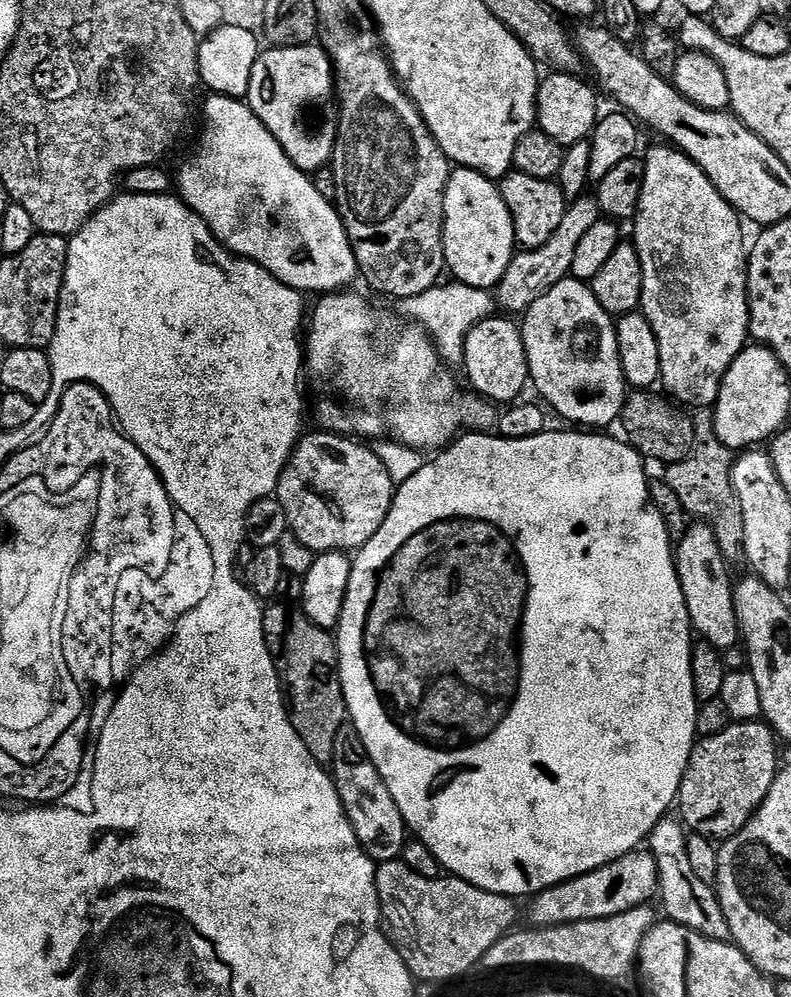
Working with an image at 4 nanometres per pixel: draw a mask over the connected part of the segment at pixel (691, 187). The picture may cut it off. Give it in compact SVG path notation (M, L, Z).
M661 145L652 147L644 154L645 182L632 219L632 243L639 254L643 272L640 312L628 313L622 319L647 318L658 338L663 391L685 407L702 409L715 405L724 372L750 340L748 241L744 238L739 212L714 187L705 172L683 152Z

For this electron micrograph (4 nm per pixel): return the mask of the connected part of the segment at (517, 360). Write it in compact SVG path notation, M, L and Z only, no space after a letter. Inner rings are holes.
M489 318L476 324L464 339L462 365L468 371L468 380L473 389L489 402L508 406L519 401L524 387L530 384L527 352L524 349L523 334L516 324L508 320Z

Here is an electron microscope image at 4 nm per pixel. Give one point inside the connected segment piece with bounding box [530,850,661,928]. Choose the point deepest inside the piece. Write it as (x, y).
(627, 883)

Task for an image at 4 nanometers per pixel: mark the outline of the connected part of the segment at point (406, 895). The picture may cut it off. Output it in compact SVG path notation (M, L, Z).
M403 859L399 860L385 860L377 867L376 870L376 893L380 899L382 905L382 916L386 921L387 927L392 927L391 935L398 941L399 947L402 949L402 955L404 962L407 964L410 971L412 971L413 977L417 981L420 980L456 980L459 976L464 976L471 970L475 964L479 965L483 961L484 956L490 950L490 946L497 944L503 936L508 935L517 927L516 924L516 904L517 901L510 896L503 896L502 894L494 894L493 892L487 892L482 890L478 886L474 886L470 882L465 880L458 880L455 878L444 878L448 880L431 880L428 876L419 876L416 872L411 872L410 869L404 865Z

